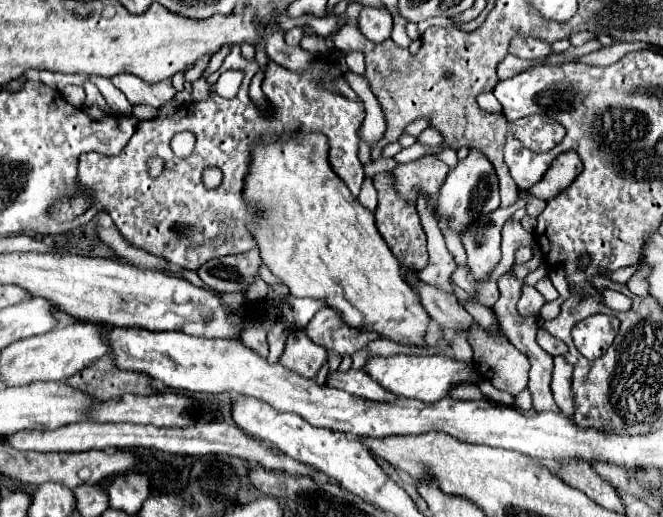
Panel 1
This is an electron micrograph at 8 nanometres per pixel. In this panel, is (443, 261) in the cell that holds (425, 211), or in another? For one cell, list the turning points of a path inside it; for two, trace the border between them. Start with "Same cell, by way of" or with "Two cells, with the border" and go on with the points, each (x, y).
Same cell, by way of (435, 236)

